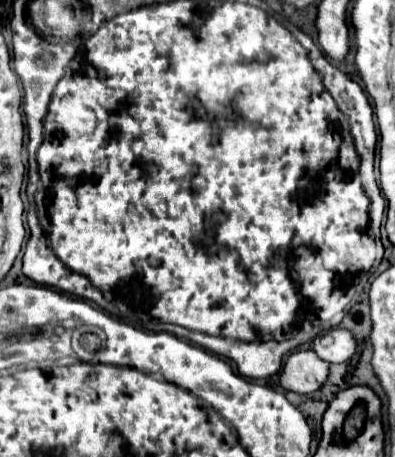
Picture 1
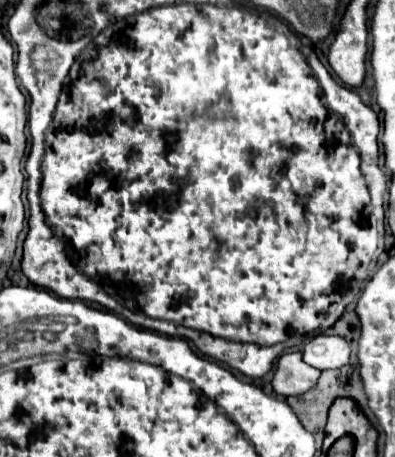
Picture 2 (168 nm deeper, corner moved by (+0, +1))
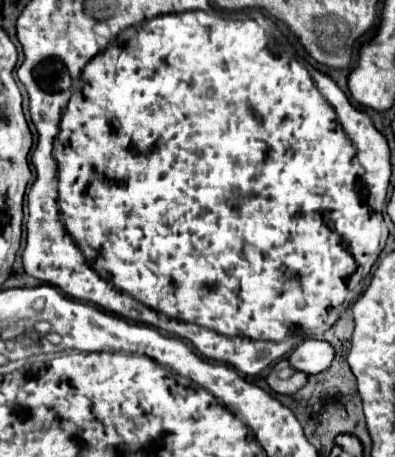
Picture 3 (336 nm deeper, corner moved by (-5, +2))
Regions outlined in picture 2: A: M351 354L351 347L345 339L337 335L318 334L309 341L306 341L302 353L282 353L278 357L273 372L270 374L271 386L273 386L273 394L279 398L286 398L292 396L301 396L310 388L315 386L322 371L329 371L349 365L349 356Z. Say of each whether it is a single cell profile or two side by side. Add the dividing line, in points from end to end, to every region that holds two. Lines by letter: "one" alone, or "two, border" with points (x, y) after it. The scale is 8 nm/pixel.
A: two, border (302, 353), (301, 358), (308, 365), (321, 371)

